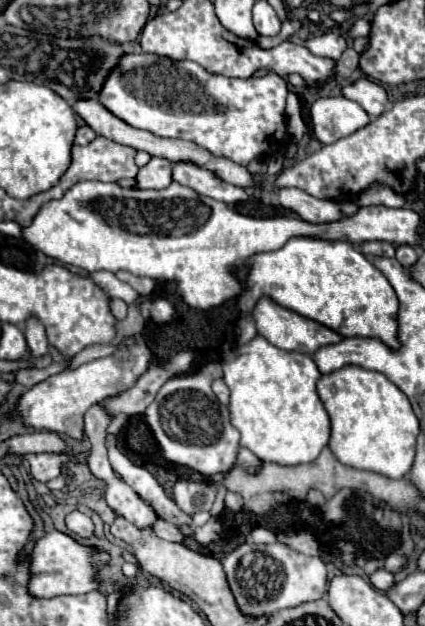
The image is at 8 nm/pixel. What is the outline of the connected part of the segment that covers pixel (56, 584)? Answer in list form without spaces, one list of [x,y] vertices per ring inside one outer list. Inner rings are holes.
[[[48,531],[34,543],[30,553],[30,581],[28,593],[36,599],[52,599],[58,595],[80,595],[96,589],[94,573],[108,561],[106,553],[94,551],[70,539],[60,531]]]

